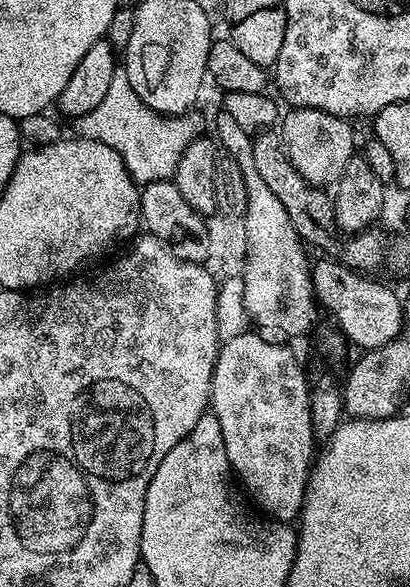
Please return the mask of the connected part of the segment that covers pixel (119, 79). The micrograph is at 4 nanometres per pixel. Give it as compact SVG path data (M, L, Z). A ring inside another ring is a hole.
M122 67L114 71L114 80L102 103L98 103L94 111L75 118L74 125L79 136L106 143L106 147L114 147L114 151L122 155L132 180L141 187L175 178L182 151L186 151L186 147L190 147L190 143L205 132L204 121L196 111L165 115L146 107L146 103L138 99L138 91L130 87L130 79Z

